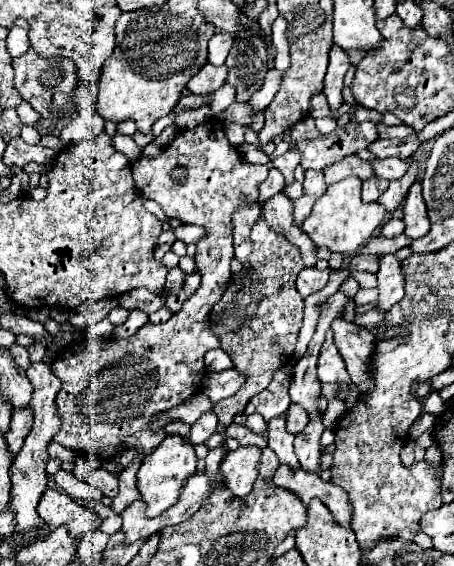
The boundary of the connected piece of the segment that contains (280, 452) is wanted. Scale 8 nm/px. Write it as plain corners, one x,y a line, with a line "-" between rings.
282,414
278,418
272,418
268,422
268,428
270,428
268,446
276,452
280,464
288,464
288,466
292,466
292,470
298,470
300,464
298,464
298,458
294,454
294,436
288,434
286,428
284,428
284,424
286,424
284,416
286,414

